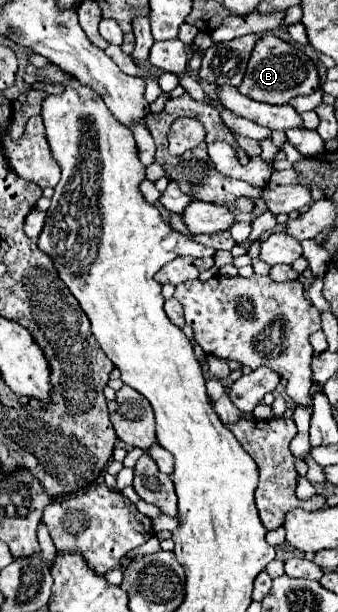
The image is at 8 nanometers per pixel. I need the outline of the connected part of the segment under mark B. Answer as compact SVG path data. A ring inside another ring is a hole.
M263 34L251 52L247 74L237 90L243 96L257 100L257 102L287 104L295 96L305 96L305 94L313 94L315 90L319 90L319 76L317 76L313 60L305 56L299 48L283 42L281 38L273 34Z

